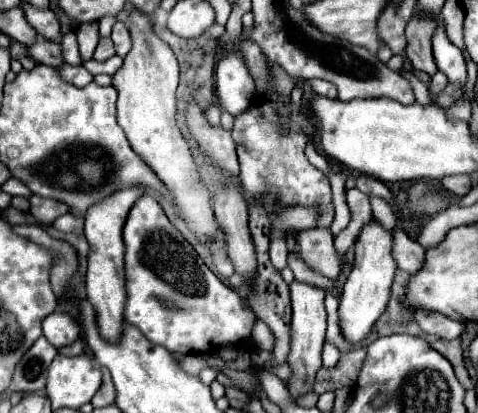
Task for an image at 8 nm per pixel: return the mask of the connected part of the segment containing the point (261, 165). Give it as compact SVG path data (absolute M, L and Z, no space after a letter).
M257 101L251 105L251 109L247 109L247 113L235 117L235 125L231 133L241 163L239 181L251 197L269 193L285 205L315 205L321 209L319 227L329 227L333 223L329 181L319 169L315 169L307 161L303 153L307 145L307 135L299 131L281 133L279 117L269 101Z

